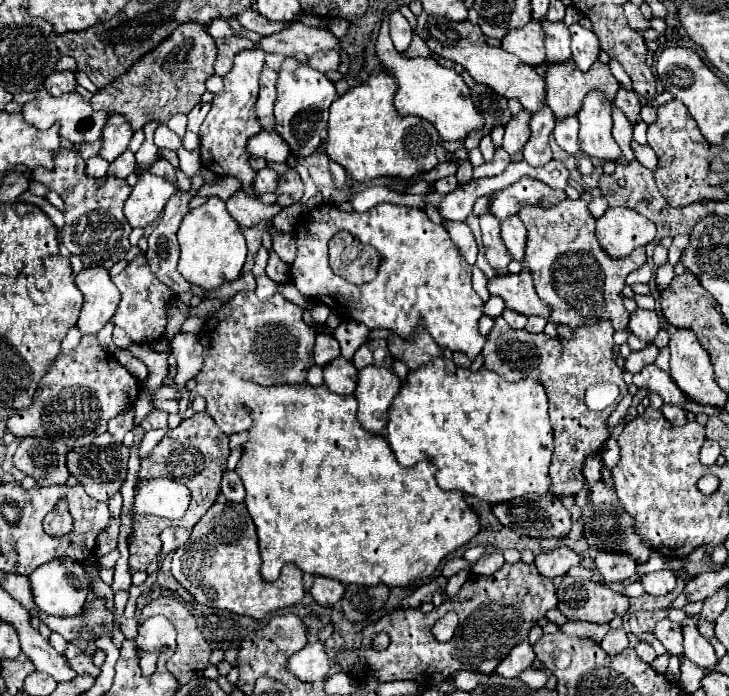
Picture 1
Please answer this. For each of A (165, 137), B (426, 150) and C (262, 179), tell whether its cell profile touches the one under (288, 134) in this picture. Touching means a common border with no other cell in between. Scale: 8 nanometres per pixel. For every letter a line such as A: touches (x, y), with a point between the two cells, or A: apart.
A: apart
B: touches (328, 112)
C: apart

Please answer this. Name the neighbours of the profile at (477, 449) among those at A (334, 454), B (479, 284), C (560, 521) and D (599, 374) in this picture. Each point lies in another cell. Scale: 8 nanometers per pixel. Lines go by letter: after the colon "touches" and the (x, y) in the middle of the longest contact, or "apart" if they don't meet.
A: touches (418, 462)
B: apart
C: touches (520, 496)
D: touches (547, 412)

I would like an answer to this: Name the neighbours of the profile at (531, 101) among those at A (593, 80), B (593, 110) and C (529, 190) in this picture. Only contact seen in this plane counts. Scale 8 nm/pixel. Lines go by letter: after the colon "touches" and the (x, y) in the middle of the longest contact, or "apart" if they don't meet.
A: touches (545, 90)
B: apart
C: apart

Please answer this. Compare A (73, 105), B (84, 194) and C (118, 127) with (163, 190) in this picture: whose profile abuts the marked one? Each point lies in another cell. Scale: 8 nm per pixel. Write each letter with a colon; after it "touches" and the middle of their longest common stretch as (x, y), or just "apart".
A: apart
B: touches (123, 209)
C: apart

